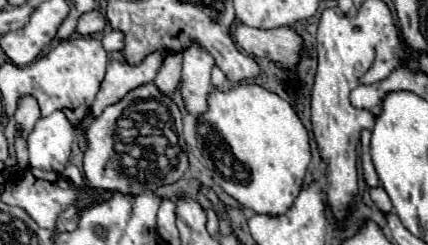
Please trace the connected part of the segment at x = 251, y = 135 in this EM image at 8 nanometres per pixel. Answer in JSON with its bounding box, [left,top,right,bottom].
[197,83,311,215]

